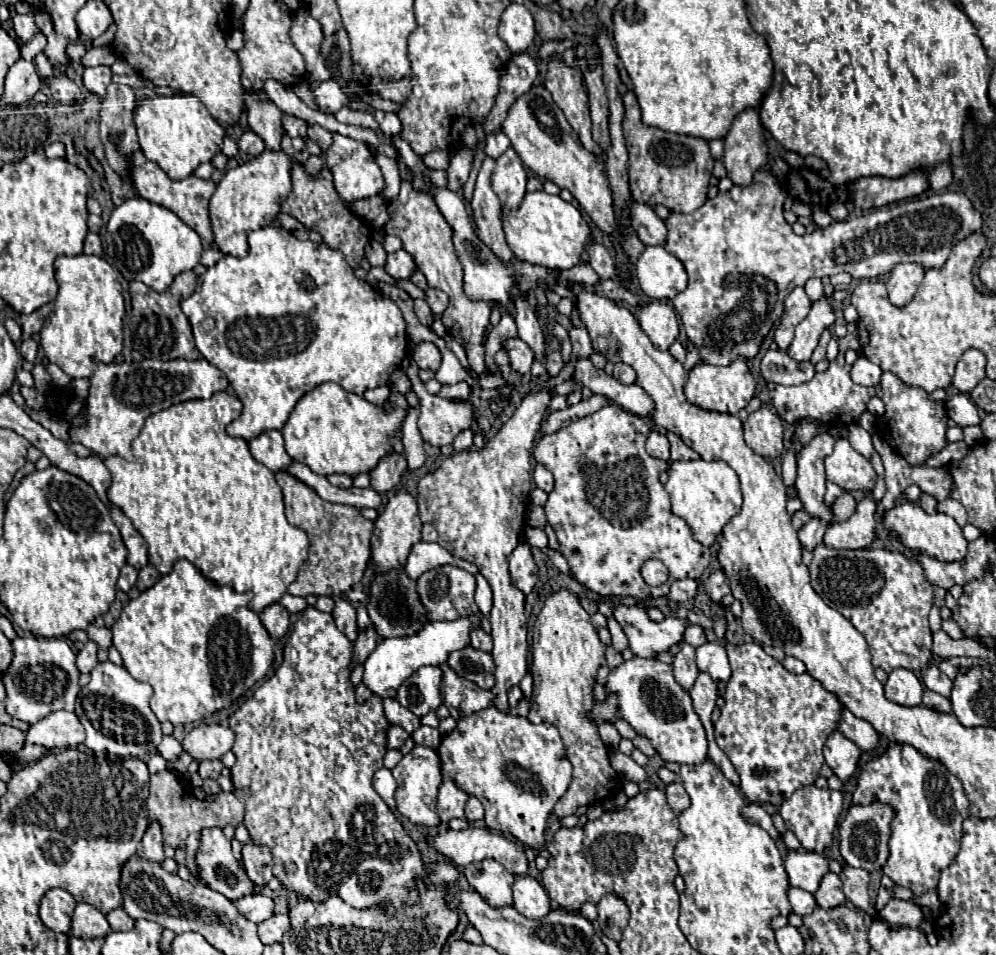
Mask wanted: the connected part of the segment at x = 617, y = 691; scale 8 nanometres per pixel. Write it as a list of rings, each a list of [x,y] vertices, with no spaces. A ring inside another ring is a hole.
[[[632,657],[610,671],[608,681],[604,685],[606,699],[592,703],[588,709],[588,717],[596,723],[616,723],[624,719],[632,725],[632,729],[650,739],[652,747],[664,761],[698,765],[708,757],[708,741],[704,727],[692,707],[690,695],[676,683],[672,675],[672,667],[658,659]]]

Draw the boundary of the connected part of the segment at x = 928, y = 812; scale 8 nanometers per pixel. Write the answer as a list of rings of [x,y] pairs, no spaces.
[[[890,743],[888,749],[870,759],[856,781],[852,793],[854,805],[868,805],[880,801],[894,809],[892,835],[890,835],[890,857],[882,871],[902,887],[922,895],[938,885],[940,871],[952,863],[960,849],[962,821],[968,813],[968,799],[960,779],[956,779],[944,763],[928,759],[916,747],[906,743]]]

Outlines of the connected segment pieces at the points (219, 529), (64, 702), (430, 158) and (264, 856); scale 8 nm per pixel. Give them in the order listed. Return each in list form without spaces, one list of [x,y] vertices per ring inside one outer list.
[[[214,393],[210,399],[194,399],[194,401],[184,401],[184,403],[178,403],[178,405],[172,405],[170,409],[164,409],[156,415],[150,415],[140,431],[140,435],[134,439],[132,443],[132,455],[134,459],[132,461],[122,461],[120,457],[108,457],[104,463],[106,467],[110,469],[112,473],[112,485],[108,489],[108,499],[120,507],[124,511],[126,517],[130,517],[130,521],[134,523],[134,527],[138,529],[138,533],[146,539],[148,543],[148,561],[164,575],[164,573],[170,573],[172,571],[172,565],[176,559],[188,559],[206,579],[214,581],[216,585],[226,585],[226,587],[232,587],[236,593],[246,593],[246,591],[252,591],[254,597],[250,601],[250,609],[260,613],[264,611],[264,607],[272,605],[272,603],[278,603],[282,599],[282,595],[286,593],[288,585],[296,579],[296,573],[298,573],[298,567],[302,565],[302,561],[306,559],[306,553],[308,553],[308,537],[302,529],[290,525],[286,521],[286,515],[284,515],[284,503],[282,503],[282,493],[280,493],[280,487],[276,485],[274,481],[274,473],[264,467],[262,463],[258,463],[256,459],[252,459],[250,451],[248,451],[248,443],[240,437],[230,437],[226,433],[226,427],[234,421],[236,413],[234,411],[242,411],[242,403],[238,397],[230,395],[230,393]]]
[[[16,637],[12,641],[14,659],[10,667],[2,673],[2,683],[6,687],[6,711],[14,719],[26,723],[36,723],[52,711],[74,711],[78,687],[76,655],[66,641],[46,639],[46,637]]]
[[[436,149],[436,151],[430,151],[428,155],[424,155],[422,161],[430,169],[446,169],[448,167],[448,153]]]
[[[250,839],[242,845],[242,863],[254,885],[266,885],[272,879],[272,851]]]

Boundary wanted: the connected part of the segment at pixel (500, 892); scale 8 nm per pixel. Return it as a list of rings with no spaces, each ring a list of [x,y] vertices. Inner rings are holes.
[[[484,859],[464,867],[464,875],[472,889],[476,889],[490,905],[512,905],[514,875],[502,863]]]

